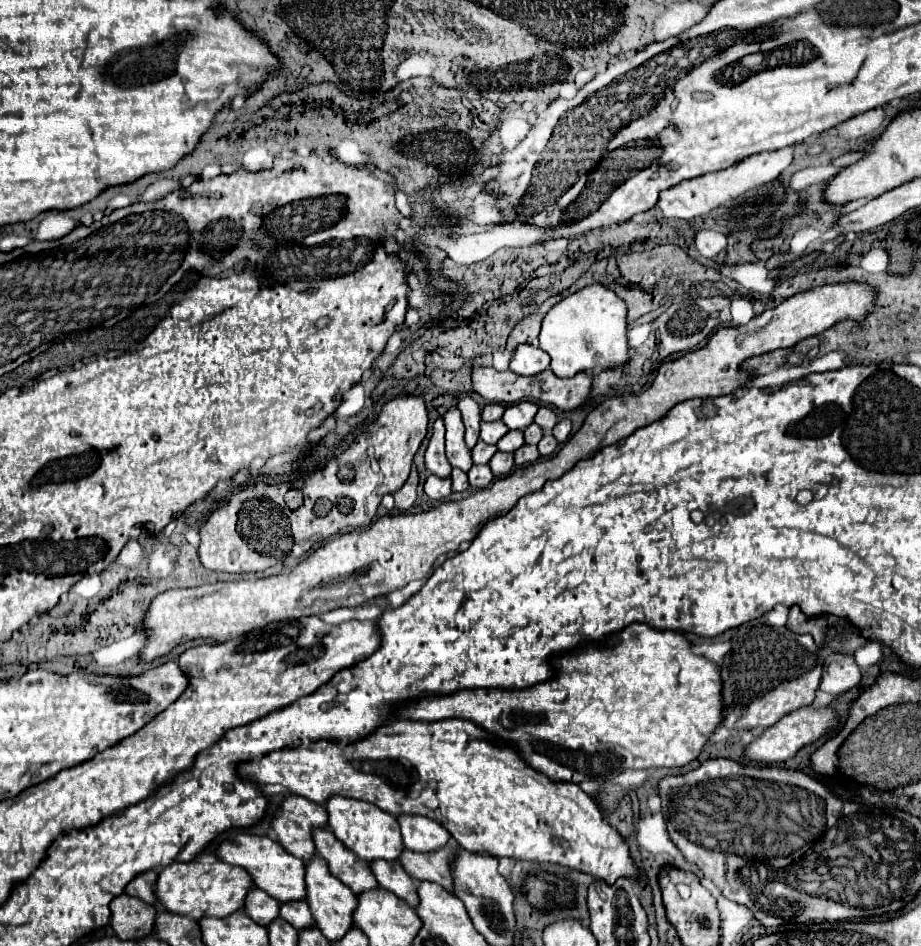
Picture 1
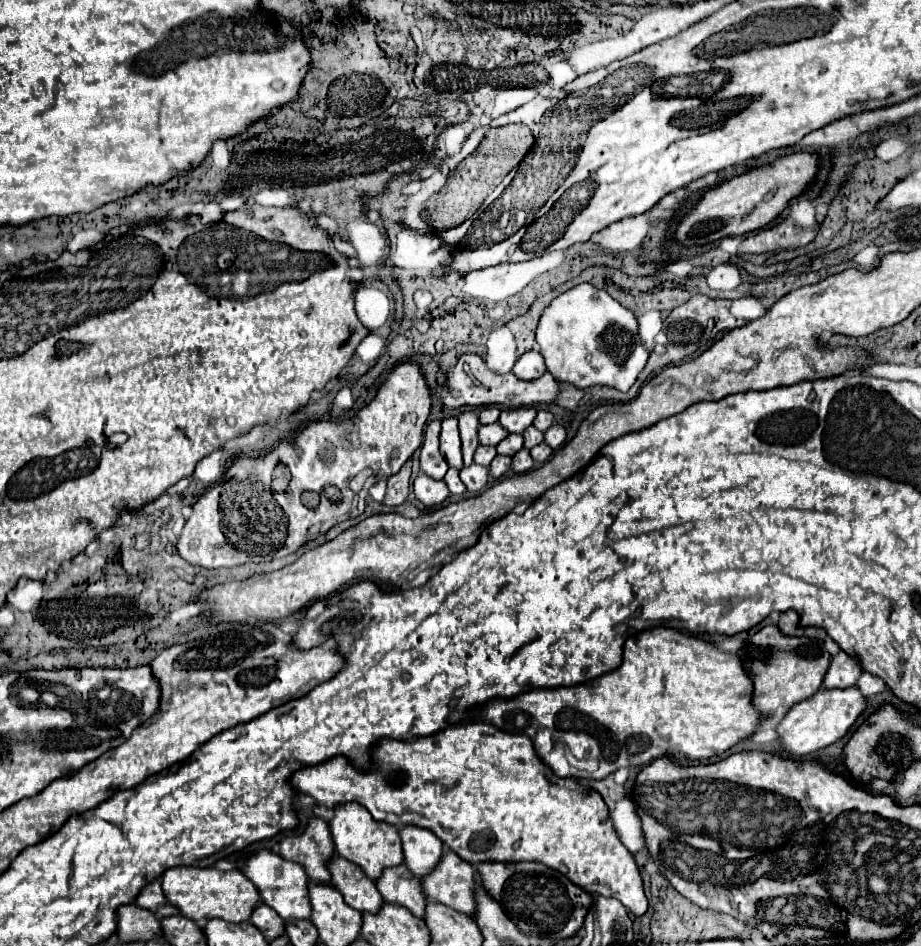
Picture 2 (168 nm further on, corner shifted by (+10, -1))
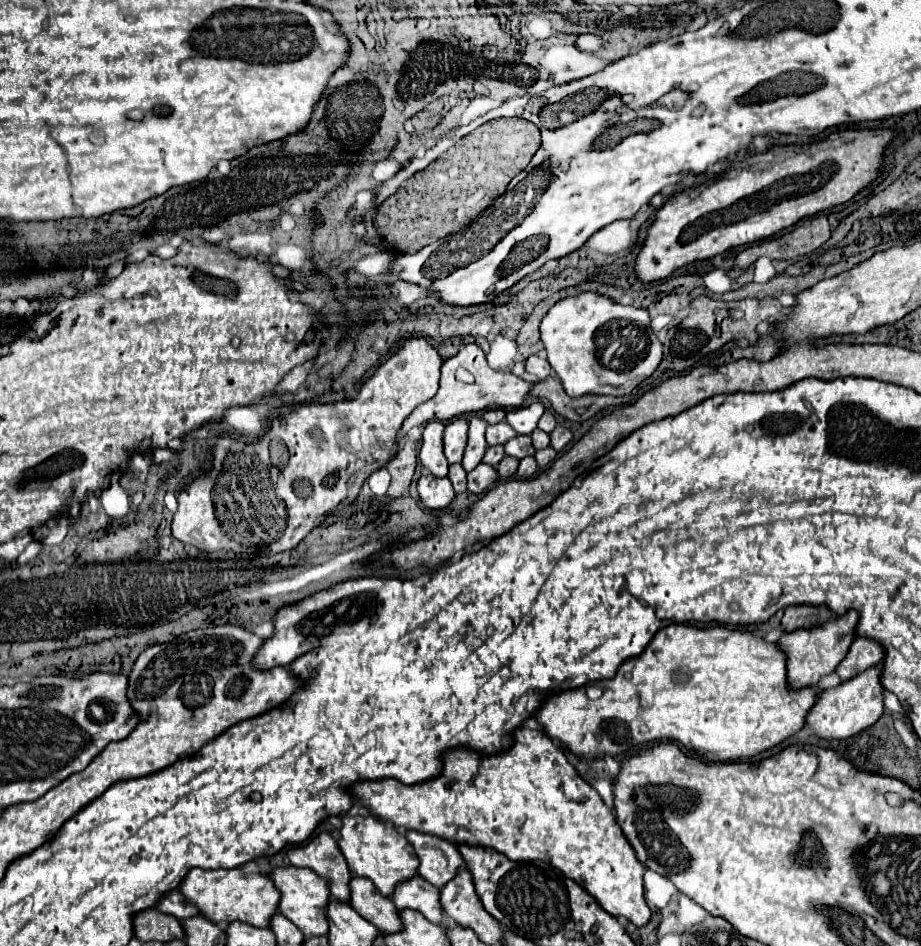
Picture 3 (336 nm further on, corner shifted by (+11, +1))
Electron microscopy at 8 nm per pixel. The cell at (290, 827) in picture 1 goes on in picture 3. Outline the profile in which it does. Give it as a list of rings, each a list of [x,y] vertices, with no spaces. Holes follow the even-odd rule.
[[[319,832],[315,838],[293,846],[287,852],[287,858],[293,866],[311,868],[321,878],[329,878],[329,892],[331,898],[349,902],[349,880],[351,872],[347,868],[347,862],[337,846],[337,842],[331,838],[329,832]]]

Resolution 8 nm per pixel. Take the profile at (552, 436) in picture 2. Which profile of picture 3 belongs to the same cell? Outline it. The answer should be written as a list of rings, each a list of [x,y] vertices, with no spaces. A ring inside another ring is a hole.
[[[557,426],[549,436],[551,436],[551,446],[553,446],[557,452],[563,450],[563,448],[571,442],[571,438],[573,438],[571,432],[569,432],[567,428],[563,428],[563,426]]]

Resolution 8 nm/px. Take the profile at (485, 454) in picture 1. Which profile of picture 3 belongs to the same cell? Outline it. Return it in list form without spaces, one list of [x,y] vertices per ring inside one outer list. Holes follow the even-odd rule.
[[[489,446],[487,452],[485,452],[485,456],[483,456],[483,462],[485,464],[491,464],[491,466],[497,466],[503,456],[505,456],[503,446]]]

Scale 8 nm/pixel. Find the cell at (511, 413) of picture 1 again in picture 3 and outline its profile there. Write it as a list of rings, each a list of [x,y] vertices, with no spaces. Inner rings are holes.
[[[533,402],[529,406],[521,406],[507,412],[507,422],[517,434],[531,434],[537,428],[541,414],[545,412],[541,402]]]

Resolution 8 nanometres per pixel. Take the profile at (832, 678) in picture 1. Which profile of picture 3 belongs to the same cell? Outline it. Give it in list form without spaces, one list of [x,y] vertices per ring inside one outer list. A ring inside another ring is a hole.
[[[855,638],[845,658],[835,668],[841,680],[851,680],[853,676],[865,672],[871,666],[877,666],[883,660],[883,648],[869,638]]]

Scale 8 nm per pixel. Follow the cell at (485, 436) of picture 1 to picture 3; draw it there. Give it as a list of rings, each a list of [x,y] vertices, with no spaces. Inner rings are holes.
[[[499,422],[499,424],[493,424],[493,426],[487,426],[487,432],[485,432],[485,438],[487,438],[487,444],[489,446],[495,446],[495,444],[505,444],[507,440],[515,438],[517,432],[507,424],[507,422]]]

